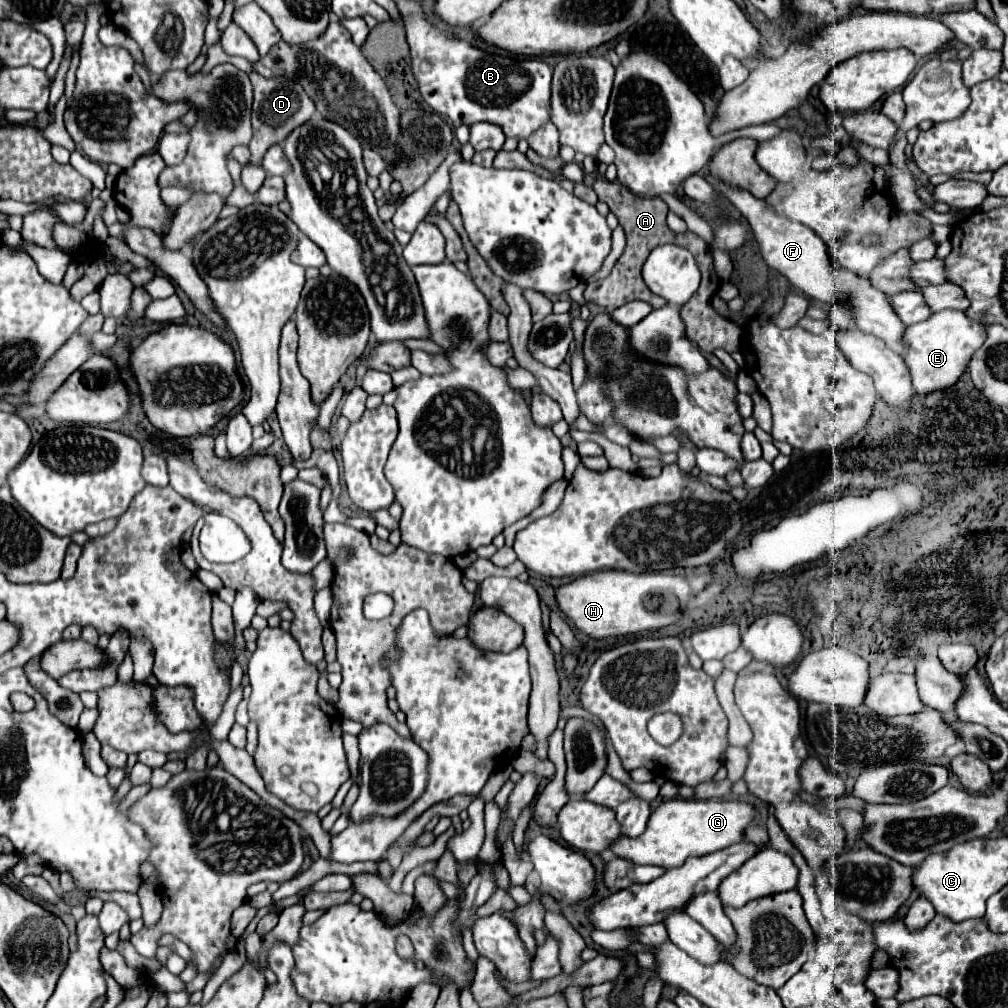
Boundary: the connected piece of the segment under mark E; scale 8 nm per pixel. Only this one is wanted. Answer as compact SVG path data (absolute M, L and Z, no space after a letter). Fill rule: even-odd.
M942 310L932 314L928 320L908 326L904 334L906 356L904 362L910 368L912 384L918 396L930 392L946 390L954 386L962 374L968 370L970 356L986 340L986 322L978 318L968 318L962 310Z

